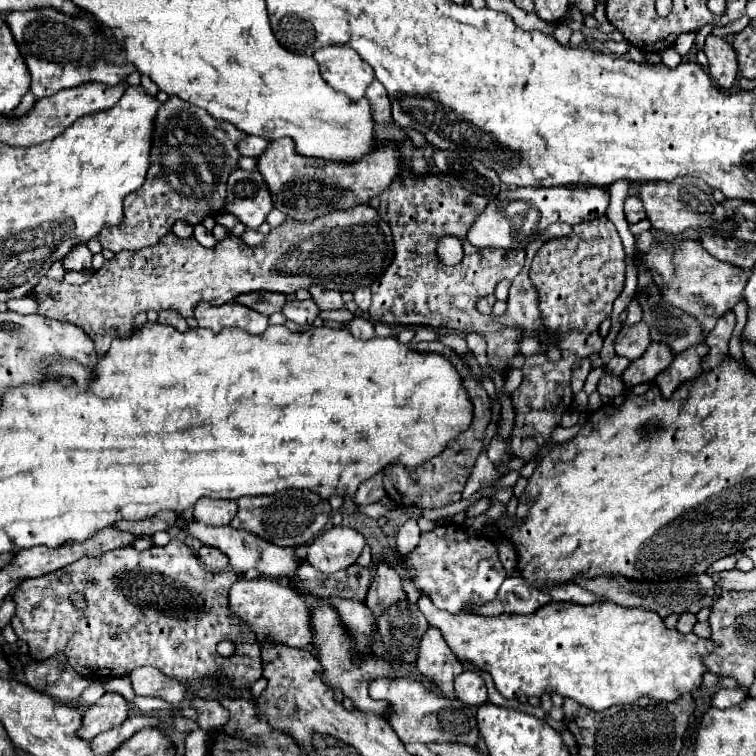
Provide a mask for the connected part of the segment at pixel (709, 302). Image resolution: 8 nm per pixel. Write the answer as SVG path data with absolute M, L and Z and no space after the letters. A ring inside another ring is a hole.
M675 236L671 244L653 242L649 252L635 250L633 264L637 270L643 268L651 274L665 302L697 318L697 322L701 324L705 332L711 332L715 328L717 318L733 310L733 306L743 298L743 288L749 276L745 270L733 264L715 260L699 242L683 238L683 236Z

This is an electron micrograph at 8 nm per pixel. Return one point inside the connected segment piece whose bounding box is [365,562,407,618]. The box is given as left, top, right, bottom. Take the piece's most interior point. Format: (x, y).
(385, 589)

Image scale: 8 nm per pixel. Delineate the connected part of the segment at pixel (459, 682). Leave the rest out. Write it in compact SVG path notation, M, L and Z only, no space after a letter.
M465 670L455 678L455 694L467 706L479 706L487 702L487 686L477 672Z

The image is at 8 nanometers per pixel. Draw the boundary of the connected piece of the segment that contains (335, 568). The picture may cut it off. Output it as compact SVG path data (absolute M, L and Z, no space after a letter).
M333 526L309 544L307 562L321 574L335 574L351 566L361 554L363 546L365 538L357 530Z

